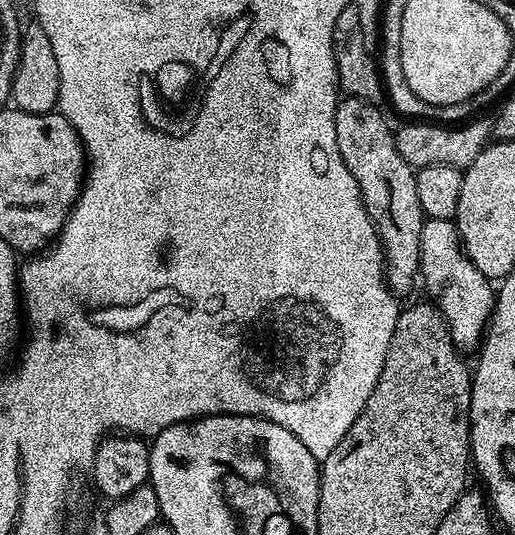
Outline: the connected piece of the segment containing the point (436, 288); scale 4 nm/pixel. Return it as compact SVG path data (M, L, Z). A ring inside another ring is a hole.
M426 220L419 239L419 255L420 280L423 285L425 281L425 289L429 292L428 300L436 305L443 315L451 331L451 339L462 351L476 350L485 336L485 330L489 327L489 320L493 317L494 282L485 277L483 271L475 267L475 263L471 263L471 259L461 246L461 236L457 233L453 221Z

